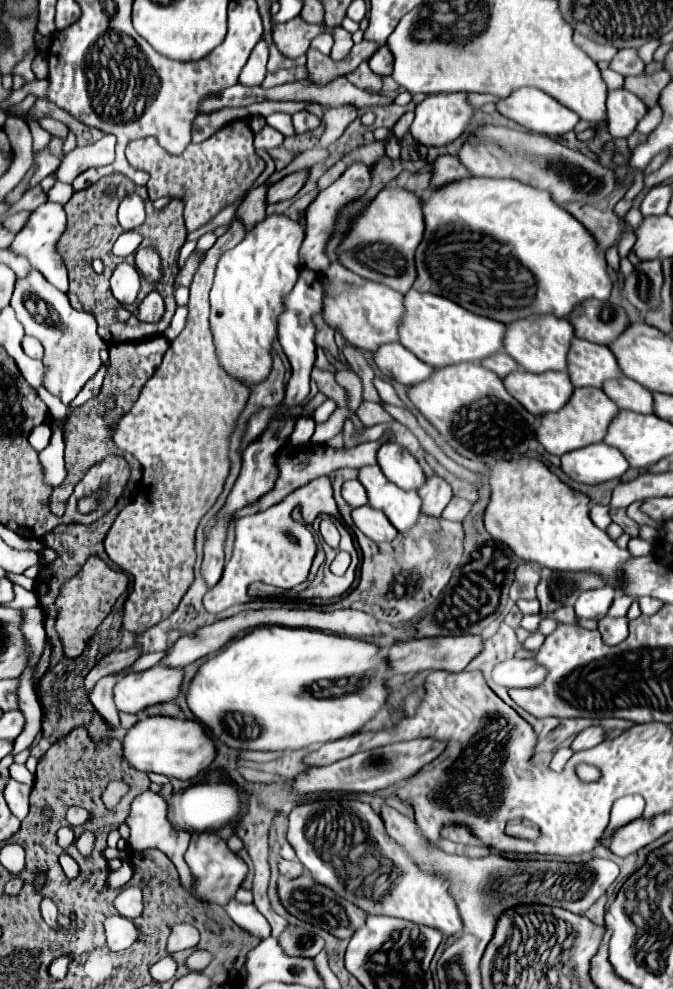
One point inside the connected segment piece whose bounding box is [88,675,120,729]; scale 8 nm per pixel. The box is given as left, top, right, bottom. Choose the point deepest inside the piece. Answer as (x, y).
(101, 696)

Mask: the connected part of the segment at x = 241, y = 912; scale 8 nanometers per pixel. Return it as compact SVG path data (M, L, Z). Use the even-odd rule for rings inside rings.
M232 899L224 905L224 911L228 913L228 917L236 925L240 925L242 929L252 931L260 939L266 939L270 935L270 925L268 925L266 917L256 909L254 903L240 903L240 901Z

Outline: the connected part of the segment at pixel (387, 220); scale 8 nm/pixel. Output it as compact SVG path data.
M382 189L368 209L354 221L348 237L338 249L338 261L352 273L388 285L406 295L416 281L414 253L424 237L422 199L404 189Z

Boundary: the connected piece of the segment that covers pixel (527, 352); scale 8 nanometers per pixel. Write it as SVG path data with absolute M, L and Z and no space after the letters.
M526 317L524 321L516 321L516 325L508 325L508 333L504 337L504 351L530 373L566 371L572 339L574 327L570 325L570 321L560 321L558 317Z

